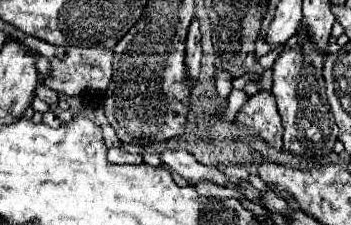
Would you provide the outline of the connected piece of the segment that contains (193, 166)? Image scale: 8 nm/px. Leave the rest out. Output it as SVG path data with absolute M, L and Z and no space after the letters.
M165 151L161 155L161 161L187 181L193 181L193 183L213 181L217 185L227 183L227 177L215 165L203 165L197 159L193 159L193 155L187 151Z

